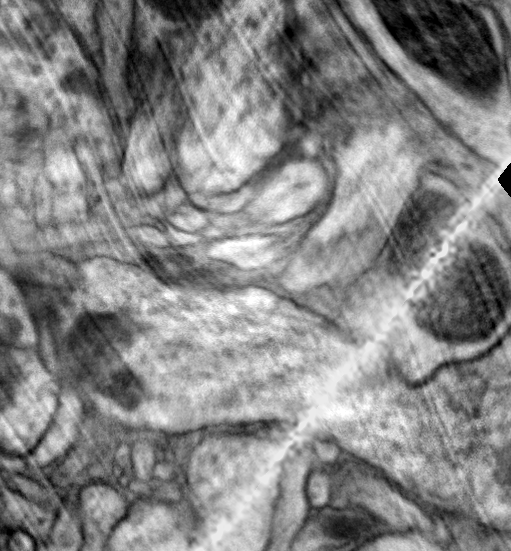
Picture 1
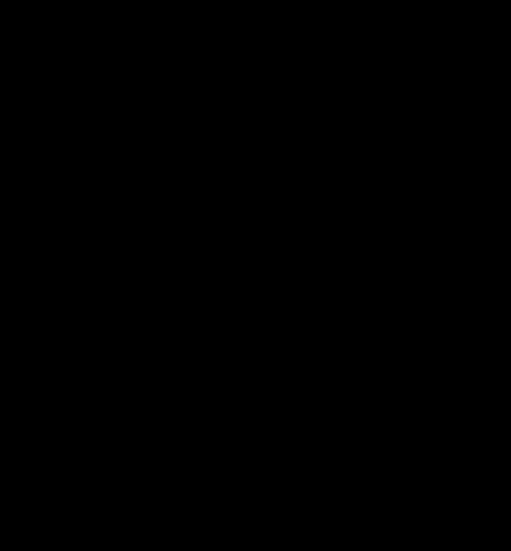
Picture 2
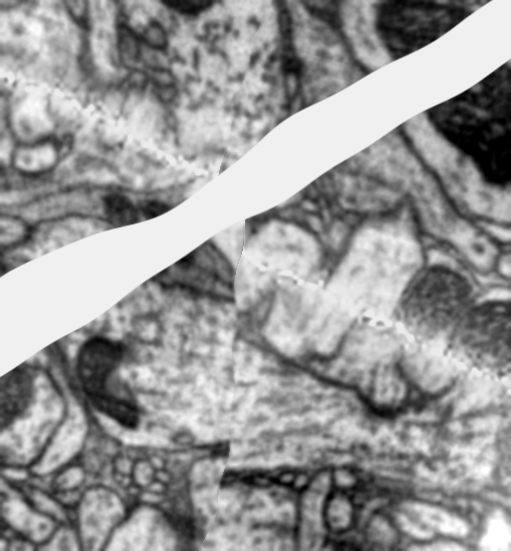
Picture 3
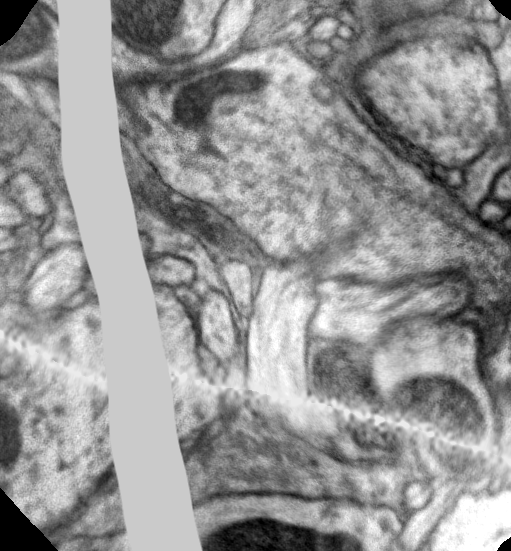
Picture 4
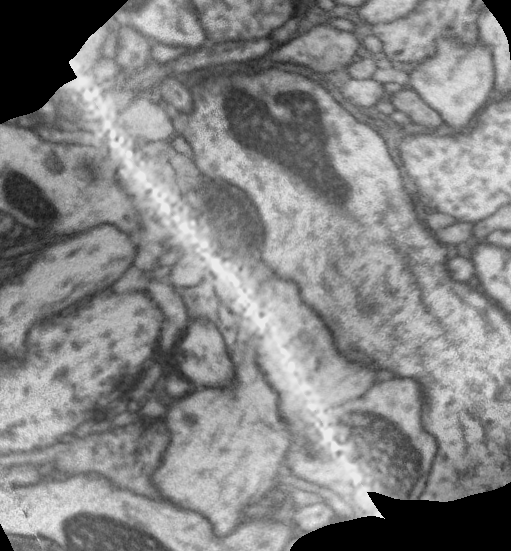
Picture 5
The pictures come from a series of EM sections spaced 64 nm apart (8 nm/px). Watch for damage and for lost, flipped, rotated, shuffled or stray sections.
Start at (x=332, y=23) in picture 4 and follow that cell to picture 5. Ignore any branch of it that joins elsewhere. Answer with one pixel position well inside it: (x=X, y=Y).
(x=361, y=93)

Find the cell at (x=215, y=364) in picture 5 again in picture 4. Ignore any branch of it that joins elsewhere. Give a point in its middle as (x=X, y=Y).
(x=216, y=326)

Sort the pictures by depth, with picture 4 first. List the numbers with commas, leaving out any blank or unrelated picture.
4, 3, 1, 5

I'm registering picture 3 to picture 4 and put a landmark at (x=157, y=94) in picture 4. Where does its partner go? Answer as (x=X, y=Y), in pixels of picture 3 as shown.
(x=63, y=344)

